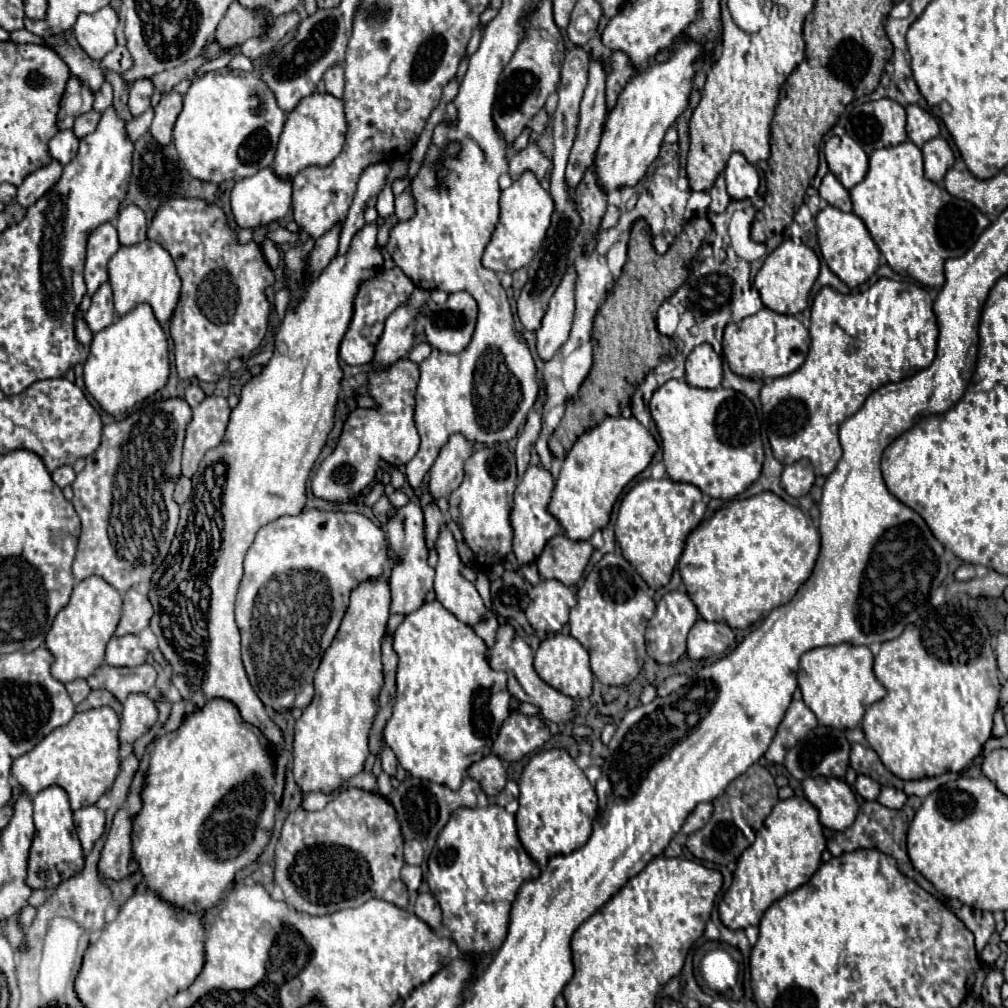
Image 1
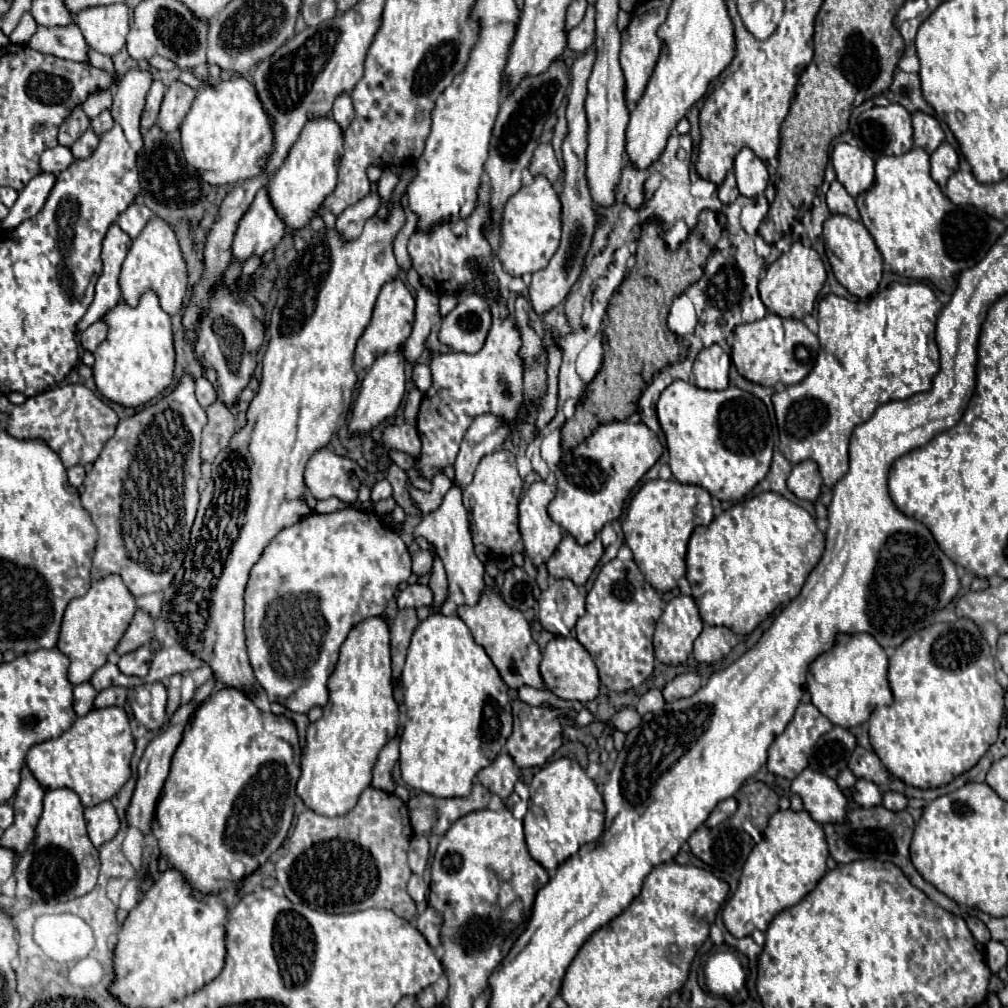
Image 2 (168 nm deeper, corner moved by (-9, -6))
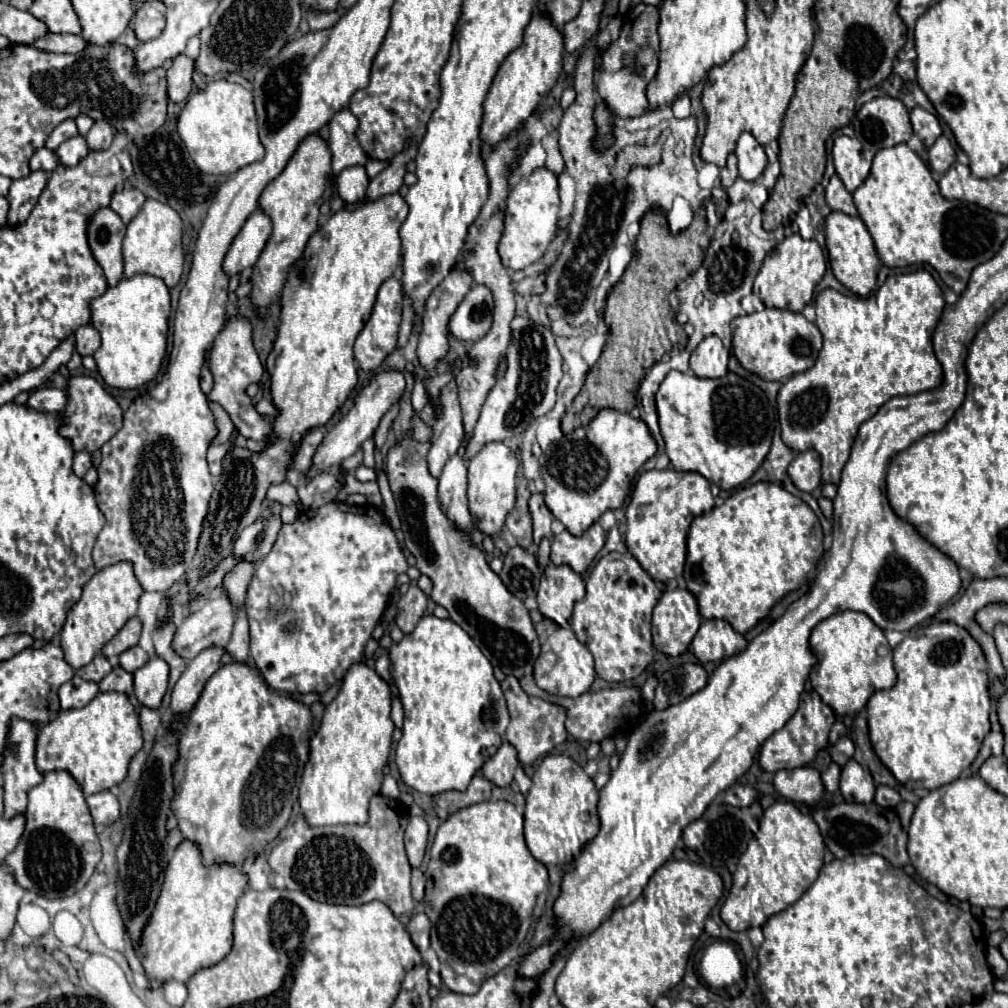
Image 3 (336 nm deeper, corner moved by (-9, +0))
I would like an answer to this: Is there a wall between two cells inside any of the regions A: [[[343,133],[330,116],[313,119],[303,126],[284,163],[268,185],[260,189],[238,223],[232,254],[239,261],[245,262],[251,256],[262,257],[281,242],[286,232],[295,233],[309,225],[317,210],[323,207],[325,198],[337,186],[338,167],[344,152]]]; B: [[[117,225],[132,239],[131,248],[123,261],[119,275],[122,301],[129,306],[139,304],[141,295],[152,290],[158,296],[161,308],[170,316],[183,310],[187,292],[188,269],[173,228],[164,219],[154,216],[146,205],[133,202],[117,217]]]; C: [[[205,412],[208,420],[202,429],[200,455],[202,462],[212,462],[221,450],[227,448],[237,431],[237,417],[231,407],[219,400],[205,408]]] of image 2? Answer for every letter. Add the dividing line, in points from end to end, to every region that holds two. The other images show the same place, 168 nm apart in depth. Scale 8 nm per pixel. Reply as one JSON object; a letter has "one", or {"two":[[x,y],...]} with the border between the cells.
{"A":{"two":[[266,186],[270,204],[282,220],[286,231]]},"B":{"two":[[154,216],[144,225],[136,237],[132,239]]},"C":"one"}

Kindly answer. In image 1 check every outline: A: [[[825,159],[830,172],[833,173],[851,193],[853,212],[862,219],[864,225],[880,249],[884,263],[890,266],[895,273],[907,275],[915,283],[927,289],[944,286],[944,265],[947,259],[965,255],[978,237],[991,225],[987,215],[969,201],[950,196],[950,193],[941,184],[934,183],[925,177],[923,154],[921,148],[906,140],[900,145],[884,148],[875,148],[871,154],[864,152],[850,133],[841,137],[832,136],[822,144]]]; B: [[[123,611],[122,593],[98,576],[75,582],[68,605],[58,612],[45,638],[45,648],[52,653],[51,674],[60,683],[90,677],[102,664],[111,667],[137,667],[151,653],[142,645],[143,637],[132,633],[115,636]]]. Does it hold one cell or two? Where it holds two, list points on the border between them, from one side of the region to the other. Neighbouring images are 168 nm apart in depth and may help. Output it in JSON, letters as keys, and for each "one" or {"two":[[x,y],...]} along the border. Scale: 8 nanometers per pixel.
{"A":{"two":[[868,155],[868,167],[863,179],[849,190]]},"B":{"two":[[114,636],[106,643],[104,649],[105,663]]}}

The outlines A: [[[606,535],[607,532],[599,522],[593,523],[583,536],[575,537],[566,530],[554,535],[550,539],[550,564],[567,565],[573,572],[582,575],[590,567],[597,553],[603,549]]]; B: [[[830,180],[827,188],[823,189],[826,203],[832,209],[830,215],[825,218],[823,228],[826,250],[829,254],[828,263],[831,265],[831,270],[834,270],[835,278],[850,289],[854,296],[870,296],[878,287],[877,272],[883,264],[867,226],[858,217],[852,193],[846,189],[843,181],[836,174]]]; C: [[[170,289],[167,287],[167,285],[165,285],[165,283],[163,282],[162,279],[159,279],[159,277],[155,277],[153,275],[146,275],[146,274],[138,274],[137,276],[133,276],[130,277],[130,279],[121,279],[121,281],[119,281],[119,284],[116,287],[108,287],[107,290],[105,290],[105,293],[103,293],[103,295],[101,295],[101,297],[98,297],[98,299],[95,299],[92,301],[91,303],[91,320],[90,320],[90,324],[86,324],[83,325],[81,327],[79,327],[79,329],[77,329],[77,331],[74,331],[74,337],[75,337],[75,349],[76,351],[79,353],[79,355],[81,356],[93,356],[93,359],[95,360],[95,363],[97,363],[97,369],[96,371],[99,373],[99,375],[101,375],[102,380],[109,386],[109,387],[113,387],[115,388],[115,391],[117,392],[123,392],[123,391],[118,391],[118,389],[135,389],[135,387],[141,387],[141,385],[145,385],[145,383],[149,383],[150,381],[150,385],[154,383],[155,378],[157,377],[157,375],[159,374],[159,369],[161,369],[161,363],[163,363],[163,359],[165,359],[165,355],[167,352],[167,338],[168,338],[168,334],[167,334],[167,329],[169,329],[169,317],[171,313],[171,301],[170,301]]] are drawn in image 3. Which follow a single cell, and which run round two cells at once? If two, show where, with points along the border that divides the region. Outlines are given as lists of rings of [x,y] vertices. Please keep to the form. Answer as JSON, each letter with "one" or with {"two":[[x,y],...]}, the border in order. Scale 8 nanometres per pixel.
{"A":"one","B":{"two":[[832,211],[841,210],[852,216],[857,216]]},"C":{"two":[[89,324],[100,336],[100,345],[92,355]]}}

